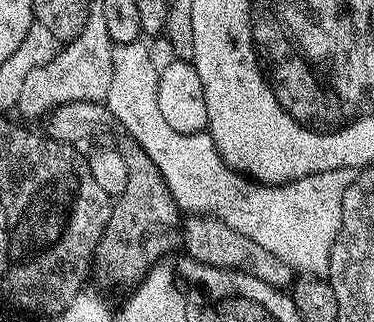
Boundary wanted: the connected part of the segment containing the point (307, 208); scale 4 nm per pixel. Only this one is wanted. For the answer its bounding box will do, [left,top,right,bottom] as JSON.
[105,41,356,276]

